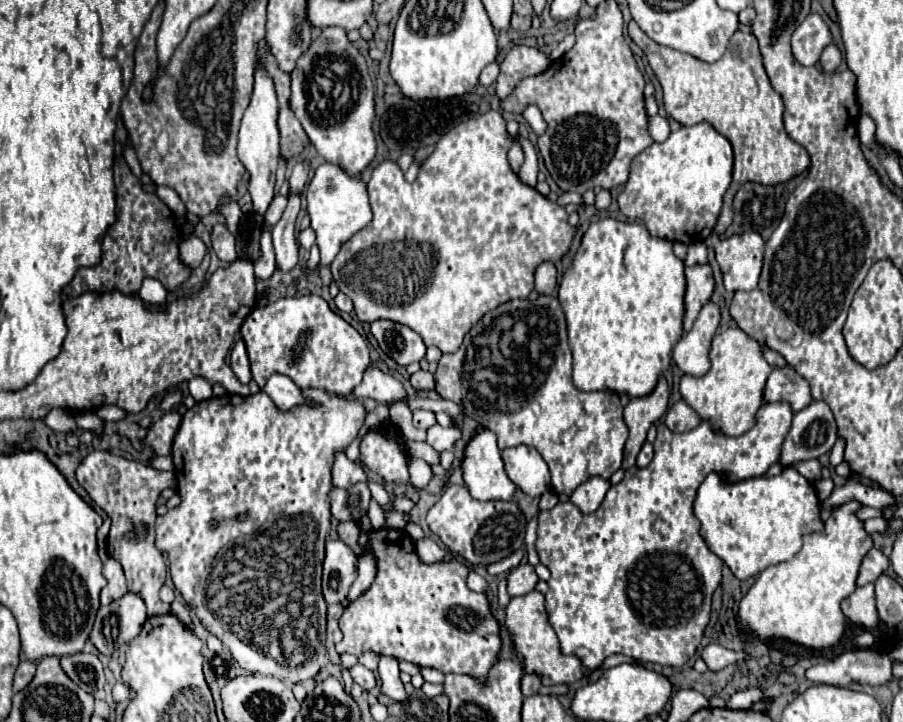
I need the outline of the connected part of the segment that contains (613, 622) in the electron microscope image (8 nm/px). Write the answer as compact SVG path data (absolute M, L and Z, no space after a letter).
M772 402L760 408L756 426L742 436L726 436L710 420L682 434L658 424L652 462L646 468L628 468L594 514L582 514L572 502L558 502L554 508L538 512L536 552L552 574L548 580L550 590L546 592L546 612L564 654L576 654L590 670L600 668L604 658L612 654L626 654L672 668L690 660L710 620L710 600L720 586L722 568L722 560L700 536L700 520L692 512L696 490L710 472L724 472L730 482L766 474L780 460L792 418L794 412L788 402Z

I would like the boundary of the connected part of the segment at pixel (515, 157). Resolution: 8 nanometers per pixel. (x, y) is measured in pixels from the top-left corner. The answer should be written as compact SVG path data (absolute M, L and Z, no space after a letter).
M518 142L512 144L512 148L510 148L510 152L508 152L508 162L510 162L510 168L512 168L514 172L520 170L520 166L522 166L522 162L524 162L524 154L522 154L522 148L520 148Z

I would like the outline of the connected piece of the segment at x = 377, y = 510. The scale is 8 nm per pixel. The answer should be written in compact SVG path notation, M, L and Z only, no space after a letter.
M372 500L370 508L368 508L368 516L370 516L370 520L372 520L372 526L374 526L374 528L386 528L384 512L382 512L382 508L376 504L376 500Z

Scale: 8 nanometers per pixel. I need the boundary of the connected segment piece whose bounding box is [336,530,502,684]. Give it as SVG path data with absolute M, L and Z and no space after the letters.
M378 530L370 536L372 550L378 558L378 574L368 592L350 602L340 618L340 630L344 634L342 642L336 644L338 654L354 654L360 656L366 650L376 654L392 656L396 660L406 660L416 666L436 668L444 674L466 674L476 678L480 684L486 684L490 668L498 662L498 654L502 648L500 624L490 608L486 594L472 592L466 586L468 566L462 562L446 562L446 564L424 564L406 536L396 534L396 542L392 540L392 532Z

